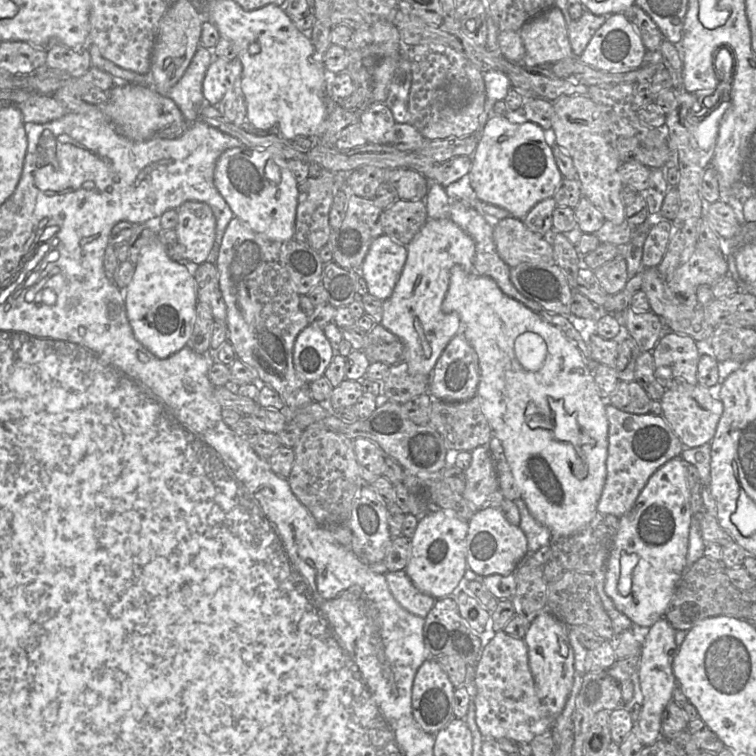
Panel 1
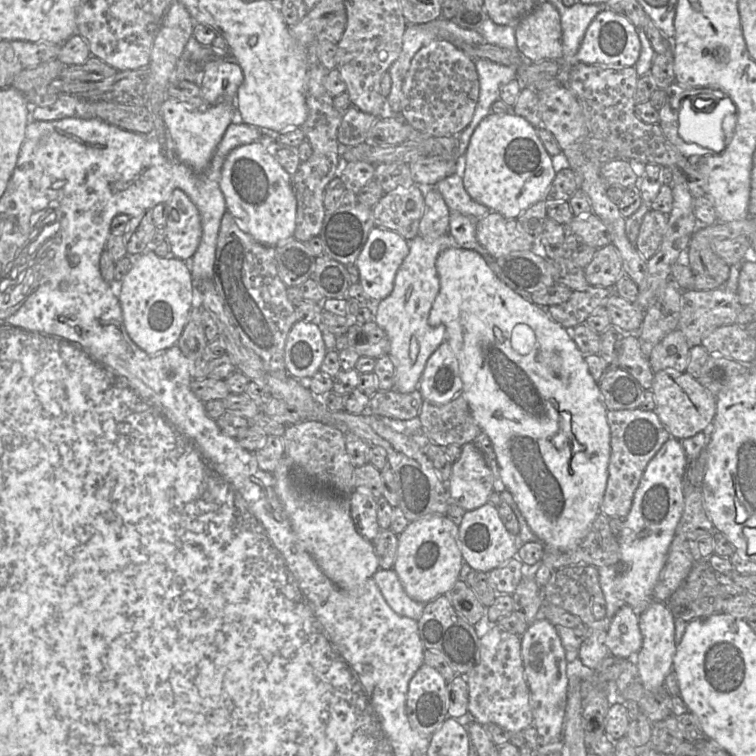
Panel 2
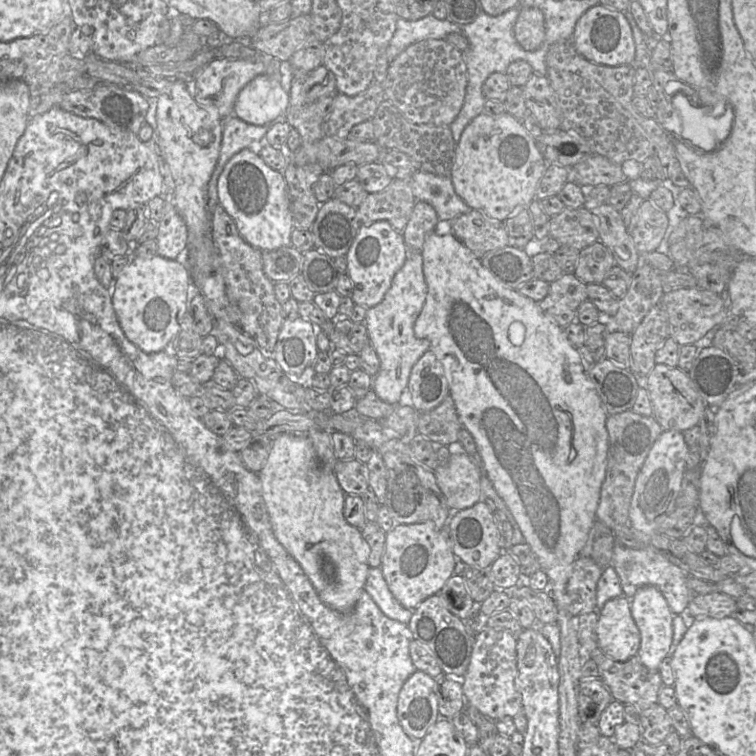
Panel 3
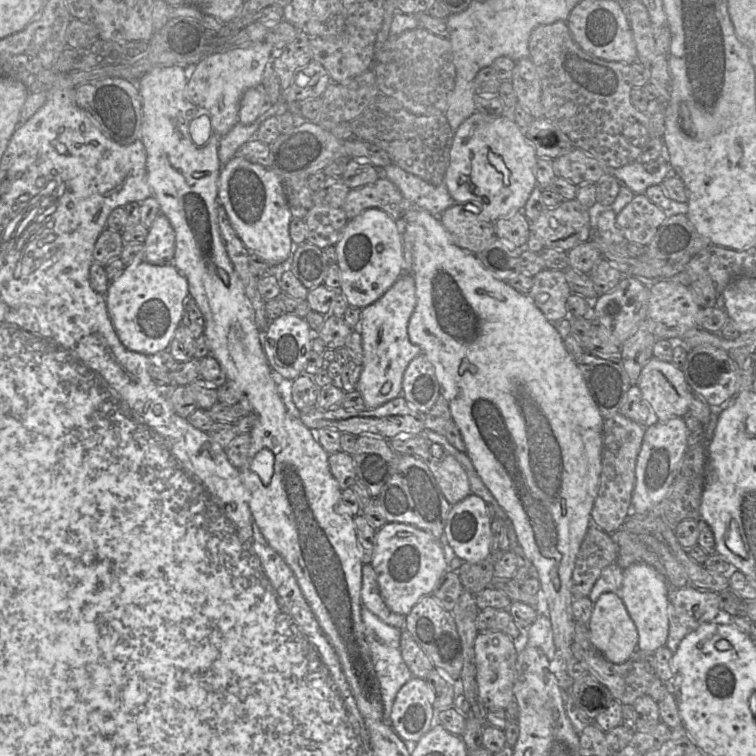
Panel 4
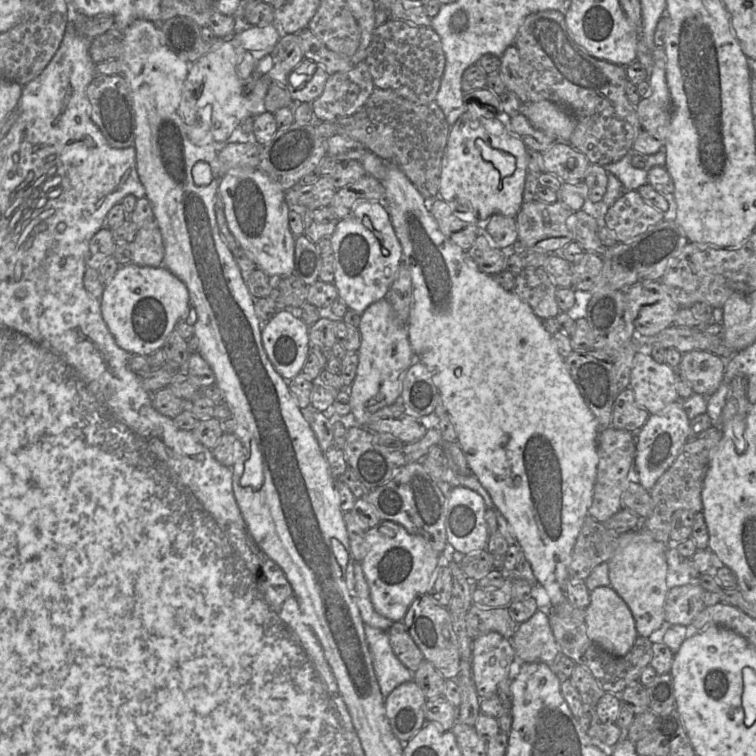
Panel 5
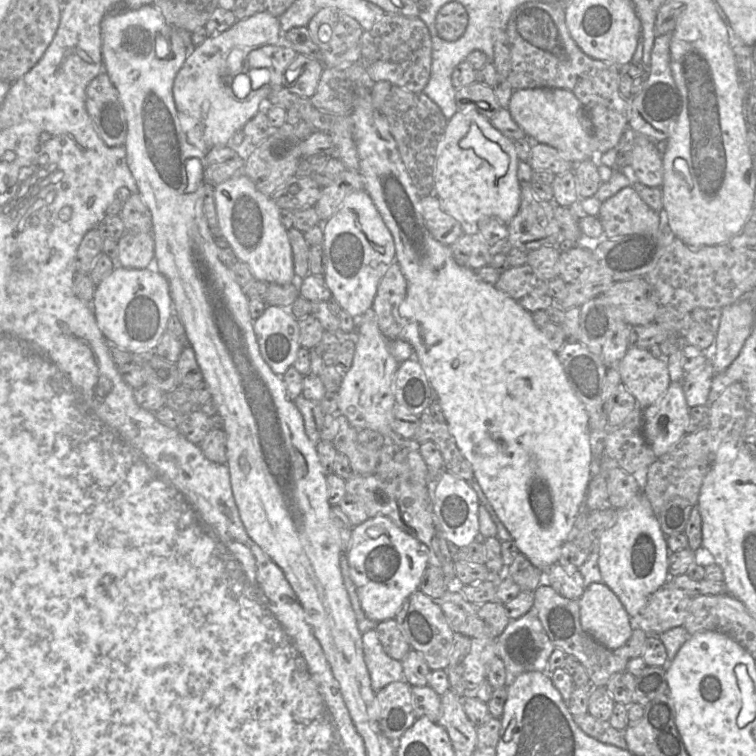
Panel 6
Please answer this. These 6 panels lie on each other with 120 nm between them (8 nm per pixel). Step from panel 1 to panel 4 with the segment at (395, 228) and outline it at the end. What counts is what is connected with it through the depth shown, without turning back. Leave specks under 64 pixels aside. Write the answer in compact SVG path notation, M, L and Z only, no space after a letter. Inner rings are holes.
M380 177L375 183L351 189L346 197L343 209L351 220L369 208L385 211L396 222L402 222L408 208L400 190L386 177Z

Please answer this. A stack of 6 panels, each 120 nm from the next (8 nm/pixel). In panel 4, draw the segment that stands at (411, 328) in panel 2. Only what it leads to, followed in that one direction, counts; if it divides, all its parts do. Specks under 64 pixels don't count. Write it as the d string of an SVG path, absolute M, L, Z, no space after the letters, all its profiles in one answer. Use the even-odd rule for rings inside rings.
M402 274L402 275L398 278L398 280L393 284L393 286L392 286L390 289L388 289L388 290L386 291L386 293L385 293L380 299L378 299L378 300L377 300L376 302L374 302L373 304L371 304L371 305L369 305L369 306L367 306L367 307L365 307L365 308L362 309L361 320L360 320L360 324L359 324L359 326L358 326L358 329L353 329L353 330L358 330L358 332L361 334L361 337L362 337L362 348L363 348L362 372L361 372L361 374L360 374L360 378L359 378L359 381L358 381L358 384L357 384L357 389L356 389L356 390L359 391L359 392L362 394L363 400L364 400L364 404L365 404L365 406L366 406L366 410L375 409L375 408L377 408L377 407L380 407L380 406L382 406L383 404L387 403L388 401L393 400L393 399L395 399L395 398L397 398L397 397L399 397L399 396L402 395L402 381L403 381L404 372L405 372L405 370L407 369L409 363L410 363L415 357L417 357L418 355L420 355L420 354L422 353L421 348L420 348L419 346L413 344L413 343L409 340L409 337L408 337L408 323L409 323L410 317L411 317L411 315L412 315L412 313L413 313L413 311L414 311L414 309L415 309L415 306L416 306L416 288L415 288L414 277L413 277L412 274Z

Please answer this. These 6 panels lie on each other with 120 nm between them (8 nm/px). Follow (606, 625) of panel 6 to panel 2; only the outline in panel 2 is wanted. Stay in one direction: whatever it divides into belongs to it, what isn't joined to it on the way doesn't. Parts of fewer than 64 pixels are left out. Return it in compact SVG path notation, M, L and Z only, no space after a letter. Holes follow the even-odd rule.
M625 604L607 621L606 644L610 655L634 659L642 647L638 615L637 610Z

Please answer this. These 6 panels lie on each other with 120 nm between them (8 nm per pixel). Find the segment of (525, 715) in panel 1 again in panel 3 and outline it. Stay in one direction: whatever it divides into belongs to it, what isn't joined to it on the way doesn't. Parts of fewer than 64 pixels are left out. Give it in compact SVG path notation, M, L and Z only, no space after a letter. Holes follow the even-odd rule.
M486 627L475 635L470 664L461 679L464 698L483 715L499 720L513 718L523 710L517 688L517 637L502 628Z

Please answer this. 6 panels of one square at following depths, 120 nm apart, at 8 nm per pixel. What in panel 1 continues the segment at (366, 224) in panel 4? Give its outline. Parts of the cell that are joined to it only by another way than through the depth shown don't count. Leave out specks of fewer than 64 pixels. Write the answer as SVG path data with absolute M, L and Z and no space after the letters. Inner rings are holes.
M386 234L373 240L361 266L368 293L381 301L389 298L406 258L406 246L397 244Z

